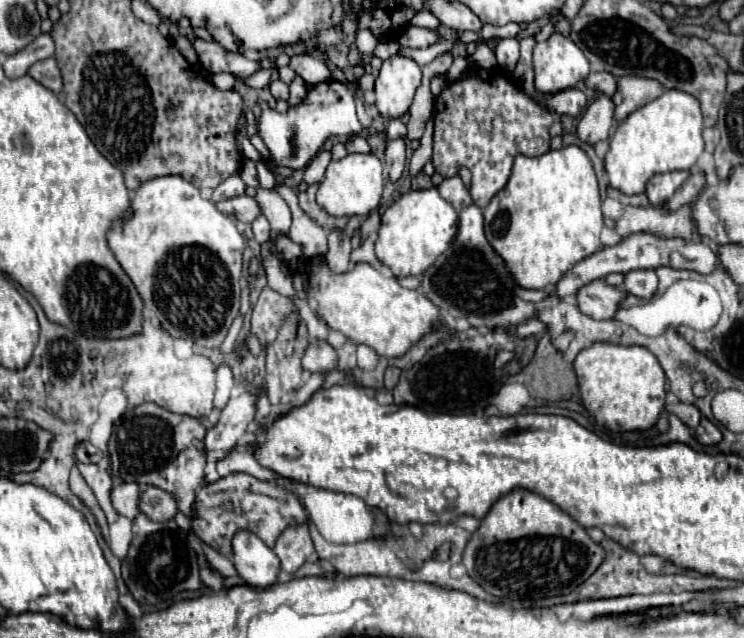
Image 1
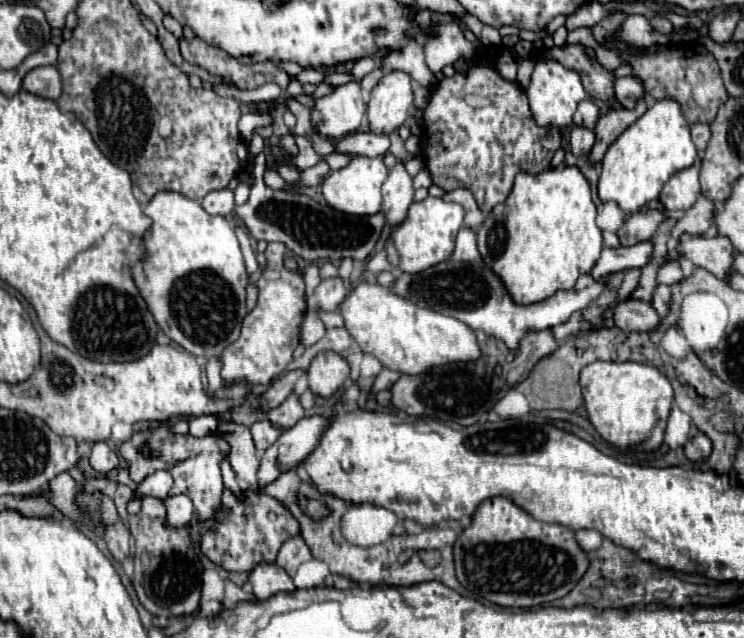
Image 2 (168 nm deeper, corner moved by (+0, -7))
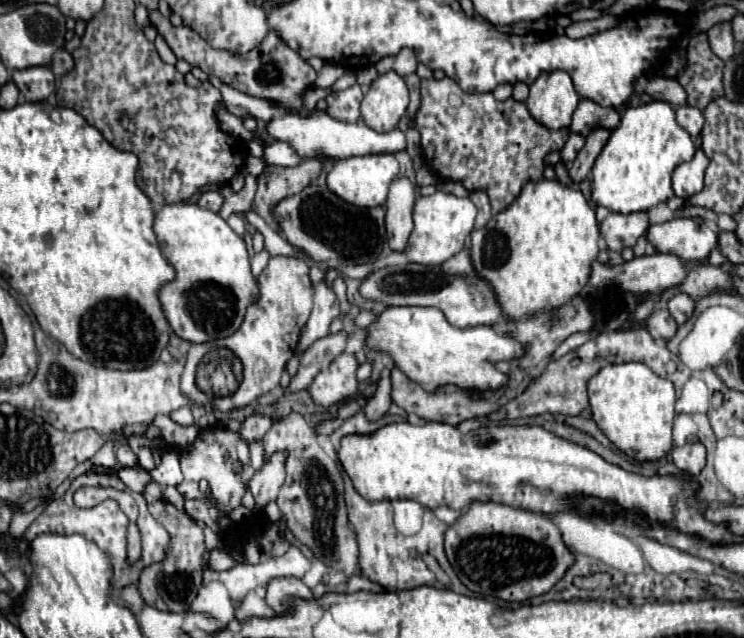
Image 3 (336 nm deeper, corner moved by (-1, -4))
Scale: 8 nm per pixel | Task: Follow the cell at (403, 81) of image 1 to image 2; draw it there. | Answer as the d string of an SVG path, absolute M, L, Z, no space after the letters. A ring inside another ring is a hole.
M390 71L372 89L368 103L370 129L374 133L390 135L410 117L414 103L412 77L404 71Z

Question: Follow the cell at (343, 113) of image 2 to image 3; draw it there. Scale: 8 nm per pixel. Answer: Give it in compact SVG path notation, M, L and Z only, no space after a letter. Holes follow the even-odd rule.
M353 84L339 92L331 92L327 94L327 112L341 122L357 122L361 118L359 114L361 98L363 92L359 84Z

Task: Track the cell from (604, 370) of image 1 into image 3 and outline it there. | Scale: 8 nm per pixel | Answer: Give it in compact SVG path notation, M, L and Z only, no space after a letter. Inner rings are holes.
M627 362L627 364L609 364L601 368L587 384L589 388L589 404L593 412L593 420L597 422L599 430L627 456L635 460L659 460L669 454L673 448L673 418L675 418L675 388L669 380L657 376L651 368L647 368L641 362Z

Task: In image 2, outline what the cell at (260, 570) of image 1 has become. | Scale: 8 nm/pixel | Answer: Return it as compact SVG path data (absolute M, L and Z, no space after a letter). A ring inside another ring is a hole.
M258 563L248 573L248 581L252 583L254 597L260 601L264 601L280 591L292 593L296 589L290 575L282 567L278 567L276 563Z

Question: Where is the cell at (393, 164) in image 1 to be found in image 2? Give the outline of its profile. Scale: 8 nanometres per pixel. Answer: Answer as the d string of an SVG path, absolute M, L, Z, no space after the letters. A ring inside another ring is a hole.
M398 161L390 169L390 175L382 185L382 197L384 197L382 211L390 225L398 225L406 217L406 211L412 203L412 195L414 195L412 177L404 169L404 163Z

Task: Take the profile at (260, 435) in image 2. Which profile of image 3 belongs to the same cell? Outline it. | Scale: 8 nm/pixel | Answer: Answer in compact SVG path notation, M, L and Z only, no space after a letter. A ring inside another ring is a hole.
M255 442L249 448L251 448L251 468L257 472L263 468L263 446L261 442Z

